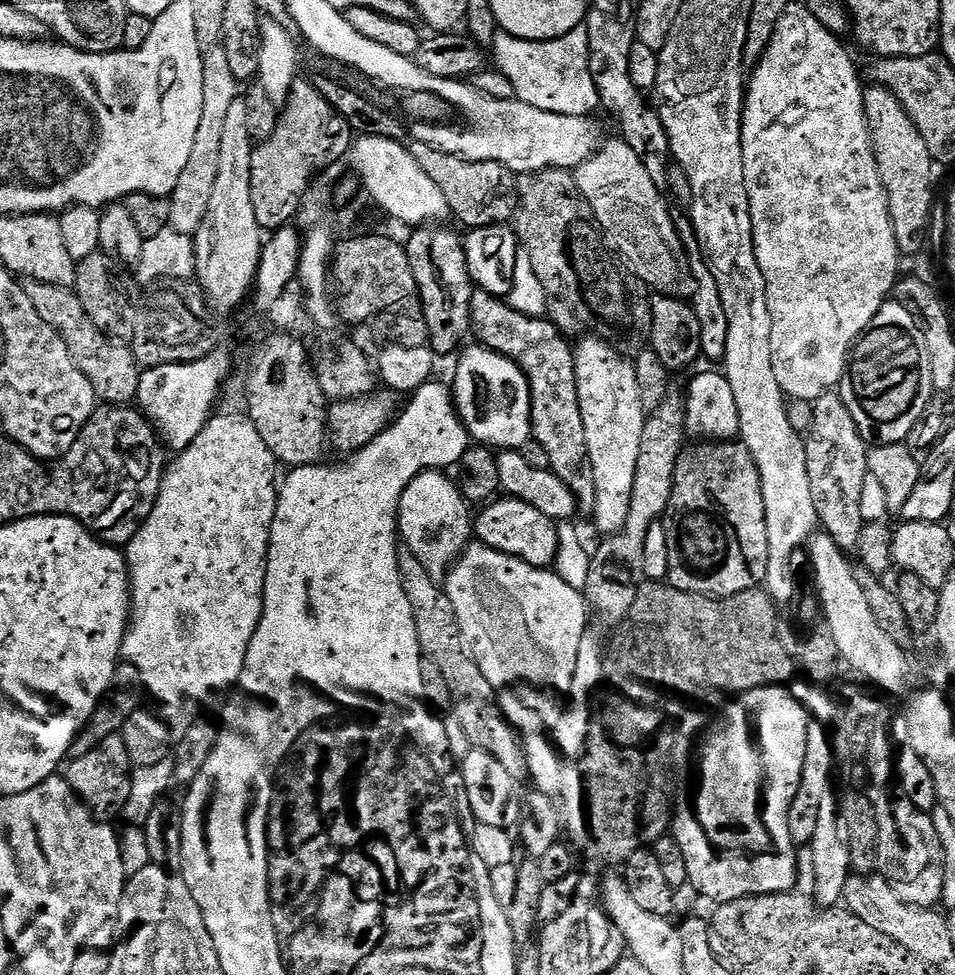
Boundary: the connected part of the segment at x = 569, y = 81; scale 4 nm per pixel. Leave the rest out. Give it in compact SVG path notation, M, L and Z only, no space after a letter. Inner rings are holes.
M587 27L575 28L553 40L523 40L500 30L490 47L490 56L496 59L495 71L510 78L516 99L526 102L526 106L567 116L592 116L600 108L598 90L594 78L590 78Z

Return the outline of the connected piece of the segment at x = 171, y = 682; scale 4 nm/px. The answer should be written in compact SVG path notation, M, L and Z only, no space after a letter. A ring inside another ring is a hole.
M213 414L202 434L190 442L185 452L175 457L176 461L167 465L164 481L160 483L160 493L156 499L154 510L150 510L144 524L134 534L134 538L126 545L126 559L128 561L128 583L132 585L132 615L128 621L128 633L124 635L123 659L133 664L138 670L140 680L144 683L144 691L160 703L158 715L173 733L182 734L194 726L194 722L201 719L200 707L211 702L215 696L223 697L231 693L240 683L240 675L246 666L246 650L250 650L250 638L254 638L254 630L258 630L258 622L262 618L264 609L264 583L266 582L266 562L268 561L268 543L270 542L270 530L274 522L274 510L278 495L278 476L276 480L276 468L278 461L270 446L262 442L262 434L249 420L247 415L220 416ZM178 507L185 512L172 512L172 508Z

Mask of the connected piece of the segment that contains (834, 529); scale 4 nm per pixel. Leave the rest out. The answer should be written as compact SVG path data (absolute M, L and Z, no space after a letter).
M839 391L823 392L812 404L812 426L804 441L806 450L806 474L810 474L810 494L814 498L814 510L819 527L845 554L855 553L862 538L865 523L862 518L862 486L869 476L867 454L868 441L858 434L846 402Z

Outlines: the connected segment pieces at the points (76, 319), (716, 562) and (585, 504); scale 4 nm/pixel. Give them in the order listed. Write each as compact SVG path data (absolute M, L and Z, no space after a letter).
M33 280L27 285L27 290L30 302L34 302L34 310L38 310L42 322L46 322L46 326L55 330L62 338L62 342L66 342L66 350L70 350L74 366L78 366L78 370L86 374L90 386L94 386L97 401L104 404L131 405L138 394L142 371L131 347L98 330L98 326L90 322L90 314L86 314L73 289L50 286L46 282Z
M696 442L685 447L674 470L674 486L662 523L670 546L667 583L703 596L733 596L763 585L768 578L766 506L758 466L742 442Z
M479 290L472 294L472 332L479 343L491 352L502 354L516 363L526 374L532 391L532 435L550 454L550 470L576 495L576 502L581 513L595 513L598 489L596 469L590 466L590 454L586 450L586 426L582 426L582 410L578 402L576 385L576 358L574 348L563 332L552 323L551 319L539 316L527 316L512 309L512 305L499 296Z

